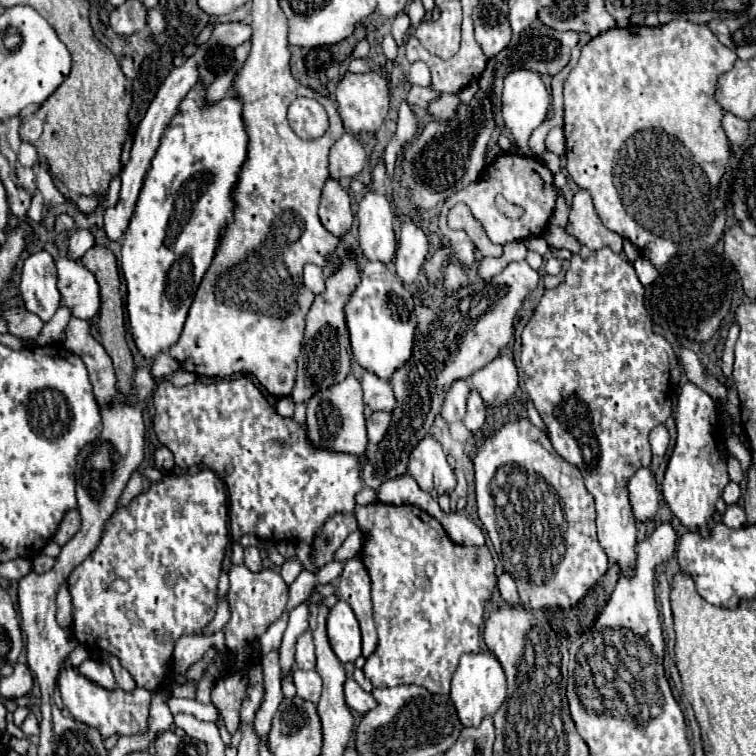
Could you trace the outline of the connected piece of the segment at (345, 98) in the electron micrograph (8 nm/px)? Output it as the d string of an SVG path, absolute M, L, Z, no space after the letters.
M347 72L337 86L337 104L339 104L339 116L347 130L351 130L353 134L359 134L363 130L375 134L379 130L379 126L383 124L387 110L389 110L387 80L383 76L379 76L377 72L365 72L365 74Z

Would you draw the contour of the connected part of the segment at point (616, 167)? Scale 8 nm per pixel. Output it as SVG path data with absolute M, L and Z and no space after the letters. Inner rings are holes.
M671 20L667 24L661 24L657 28L629 24L629 28L611 28L607 32L601 32L599 36L591 38L583 50L577 66L569 72L569 76L563 82L563 100L565 100L565 140L567 140L567 172L573 178L573 182L587 190L593 196L595 210L601 218L601 222L617 232L623 238L629 238L643 256L647 256L653 266L667 264L673 256L695 252L695 250L709 250L721 236L725 228L725 206L717 198L717 186L725 170L729 168L731 148L729 140L721 126L723 108L719 108L715 100L715 84L717 78L731 68L731 64L737 60L735 52L723 46L717 36L703 24L693 24L689 20Z

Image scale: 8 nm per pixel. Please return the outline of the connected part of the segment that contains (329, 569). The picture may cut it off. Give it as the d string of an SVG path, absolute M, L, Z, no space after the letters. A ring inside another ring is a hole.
M327 562L317 572L317 582L319 584L329 584L329 582L333 582L341 574L341 570L343 570L343 562Z

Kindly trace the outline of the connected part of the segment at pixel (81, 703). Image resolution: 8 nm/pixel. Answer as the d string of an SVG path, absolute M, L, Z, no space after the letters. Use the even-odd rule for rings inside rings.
M77 668L61 670L57 684L61 688L61 698L63 704L69 708L71 716L77 722L83 722L95 730L103 738L109 738L113 734L117 736L133 736L133 734L143 734L149 728L149 702L151 702L151 692L145 688L137 688L133 692L125 692L121 688L115 690L105 690L99 688L97 684L91 684L87 678L79 676Z

